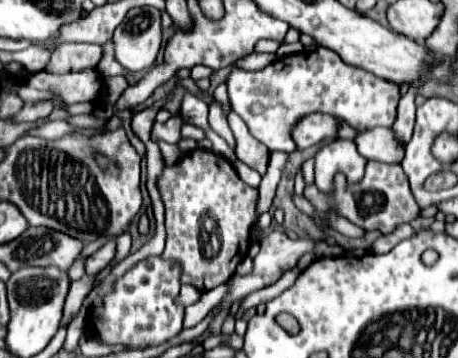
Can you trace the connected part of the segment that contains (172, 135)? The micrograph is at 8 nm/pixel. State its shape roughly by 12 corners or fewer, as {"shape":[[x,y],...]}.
{"shape":[[172,115],[166,123],[154,123],[152,139],[178,143],[182,117]]}

